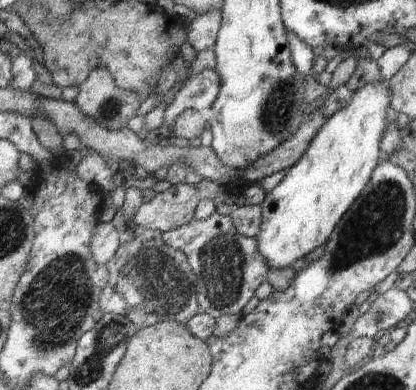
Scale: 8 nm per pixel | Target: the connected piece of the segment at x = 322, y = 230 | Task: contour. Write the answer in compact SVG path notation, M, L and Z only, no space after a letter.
M387 80L373 81L357 89L352 93L351 101L331 115L325 121L325 125L315 133L307 151L301 155L301 159L287 169L284 178L266 194L265 199L260 203L262 222L255 239L258 252L265 258L270 270L291 268L297 259L304 258L308 253L325 245L341 217L369 183L373 170L384 156L379 145L387 129L387 109L390 105L391 89Z

